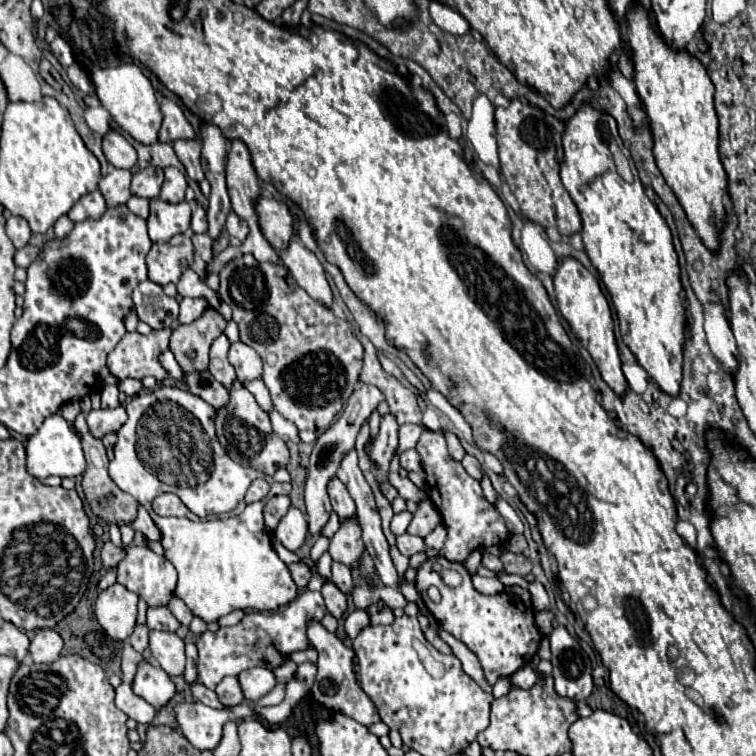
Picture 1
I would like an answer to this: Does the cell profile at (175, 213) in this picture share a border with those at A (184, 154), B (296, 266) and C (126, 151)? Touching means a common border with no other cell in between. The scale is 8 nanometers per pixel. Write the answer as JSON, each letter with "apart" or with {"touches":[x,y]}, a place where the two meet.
{"A":"apart","B":"apart","C":"apart"}

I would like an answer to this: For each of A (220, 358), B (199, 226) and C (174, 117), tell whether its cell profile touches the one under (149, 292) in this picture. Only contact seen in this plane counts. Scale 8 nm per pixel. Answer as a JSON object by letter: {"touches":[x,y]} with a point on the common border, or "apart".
{"A":"apart","B":"apart","C":"apart"}

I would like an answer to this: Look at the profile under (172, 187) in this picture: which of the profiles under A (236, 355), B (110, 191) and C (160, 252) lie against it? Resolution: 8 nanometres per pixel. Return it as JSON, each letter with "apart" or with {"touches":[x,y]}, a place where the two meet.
{"A":"apart","B":"apart","C":"apart"}

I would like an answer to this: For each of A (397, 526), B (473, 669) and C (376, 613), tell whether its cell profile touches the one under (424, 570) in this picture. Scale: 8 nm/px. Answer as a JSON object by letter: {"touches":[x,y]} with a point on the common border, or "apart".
{"A":"apart","B":{"touches":[469,650]},"C":"apart"}

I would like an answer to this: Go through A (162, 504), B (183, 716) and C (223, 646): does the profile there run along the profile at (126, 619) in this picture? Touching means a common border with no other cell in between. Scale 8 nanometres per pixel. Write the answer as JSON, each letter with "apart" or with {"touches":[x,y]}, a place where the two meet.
{"A":"apart","B":"apart","C":"apart"}

